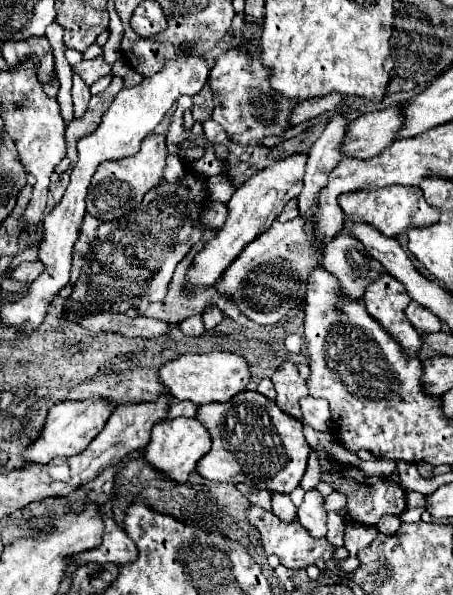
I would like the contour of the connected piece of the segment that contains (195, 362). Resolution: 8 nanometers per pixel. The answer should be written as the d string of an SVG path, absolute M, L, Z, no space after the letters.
M211 351L205 355L193 355L193 353L181 355L181 357L165 363L159 371L159 379L171 391L173 397L189 399L197 405L205 405L205 403L229 401L239 391L245 391L251 381L251 373L249 373L249 363L245 361L243 355Z

